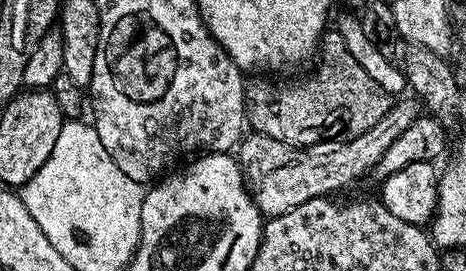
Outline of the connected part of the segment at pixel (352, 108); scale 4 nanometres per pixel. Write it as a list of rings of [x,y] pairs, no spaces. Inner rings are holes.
[[[329,28],[322,34],[316,62],[313,74],[294,82],[272,82],[269,79],[272,77],[257,76],[246,85],[245,116],[256,133],[283,140],[283,144],[314,146],[342,136],[359,136],[375,128],[375,123],[387,116],[391,96],[375,84],[359,60],[347,52],[340,29]]]

